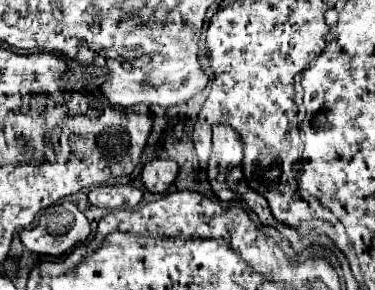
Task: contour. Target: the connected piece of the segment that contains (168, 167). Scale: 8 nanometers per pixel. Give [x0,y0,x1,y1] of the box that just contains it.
[142,161,178,193]

